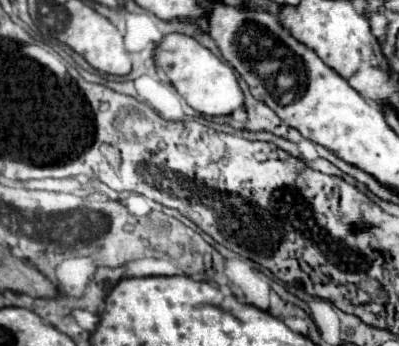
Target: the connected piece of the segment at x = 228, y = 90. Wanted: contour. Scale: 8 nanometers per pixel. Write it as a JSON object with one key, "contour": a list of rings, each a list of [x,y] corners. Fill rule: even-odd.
{"contour":[[[165,34],[163,40],[153,50],[155,64],[165,72],[177,92],[185,98],[185,102],[197,110],[199,114],[219,116],[231,114],[233,110],[243,110],[243,92],[237,86],[237,78],[233,76],[233,68],[211,54],[205,46],[201,46],[195,38],[185,34]]]}

